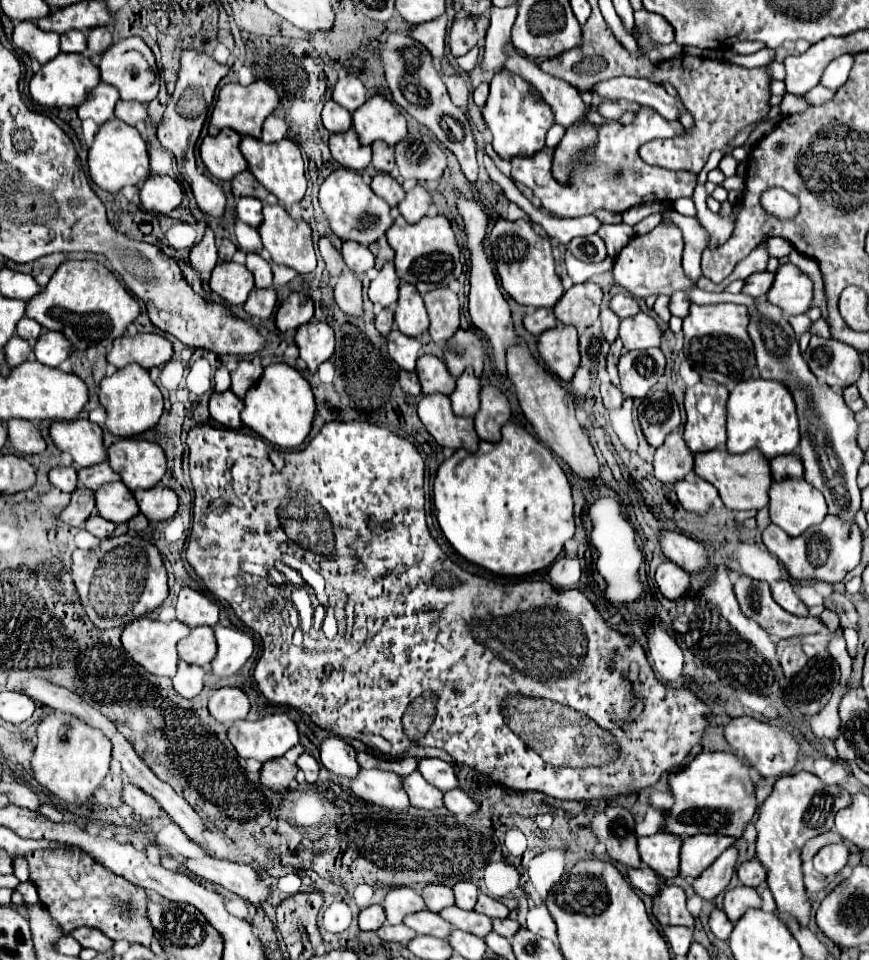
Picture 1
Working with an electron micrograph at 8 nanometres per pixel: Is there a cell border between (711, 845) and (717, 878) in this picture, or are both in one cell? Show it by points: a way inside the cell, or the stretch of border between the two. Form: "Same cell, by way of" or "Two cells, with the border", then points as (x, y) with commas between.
Two cells, with the border (694, 879), (698, 878), (713, 862), (716, 862), (717, 858), (727, 848), (734, 845)

